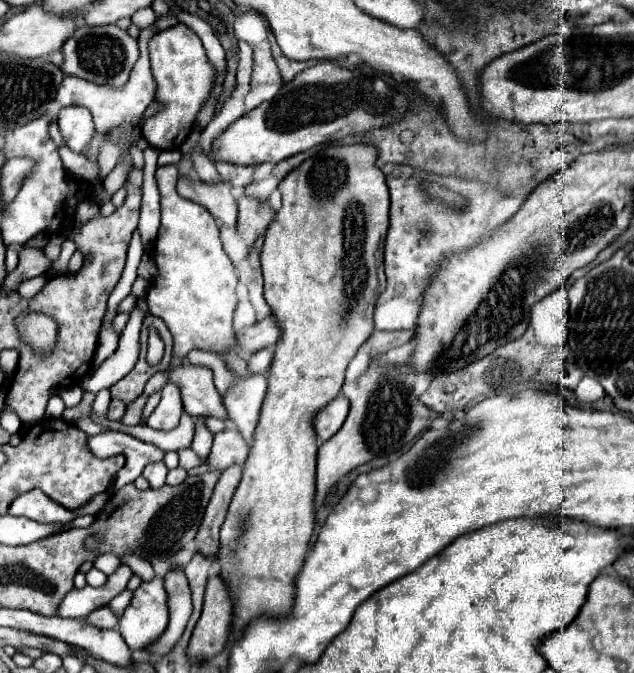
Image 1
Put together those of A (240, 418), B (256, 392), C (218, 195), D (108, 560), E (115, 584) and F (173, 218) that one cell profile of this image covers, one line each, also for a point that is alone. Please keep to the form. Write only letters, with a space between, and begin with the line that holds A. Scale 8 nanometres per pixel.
A B
C
D
E
F

